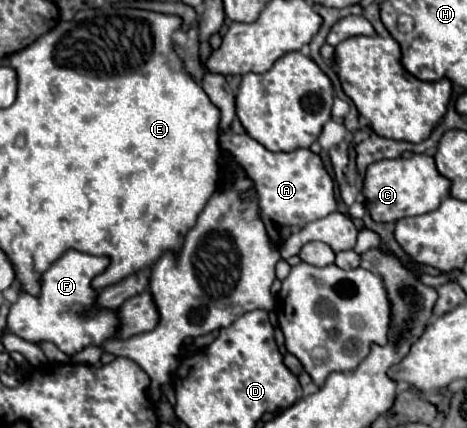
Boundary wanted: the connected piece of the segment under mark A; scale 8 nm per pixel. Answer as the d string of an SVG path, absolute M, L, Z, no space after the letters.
M222 133L220 135L222 151L230 151L232 157L246 169L248 177L256 183L256 191L260 197L262 221L266 223L268 237L274 245L282 245L284 239L296 231L300 231L306 223L322 219L336 209L334 199L334 181L324 169L320 157L310 149L296 151L268 151L250 135Z

